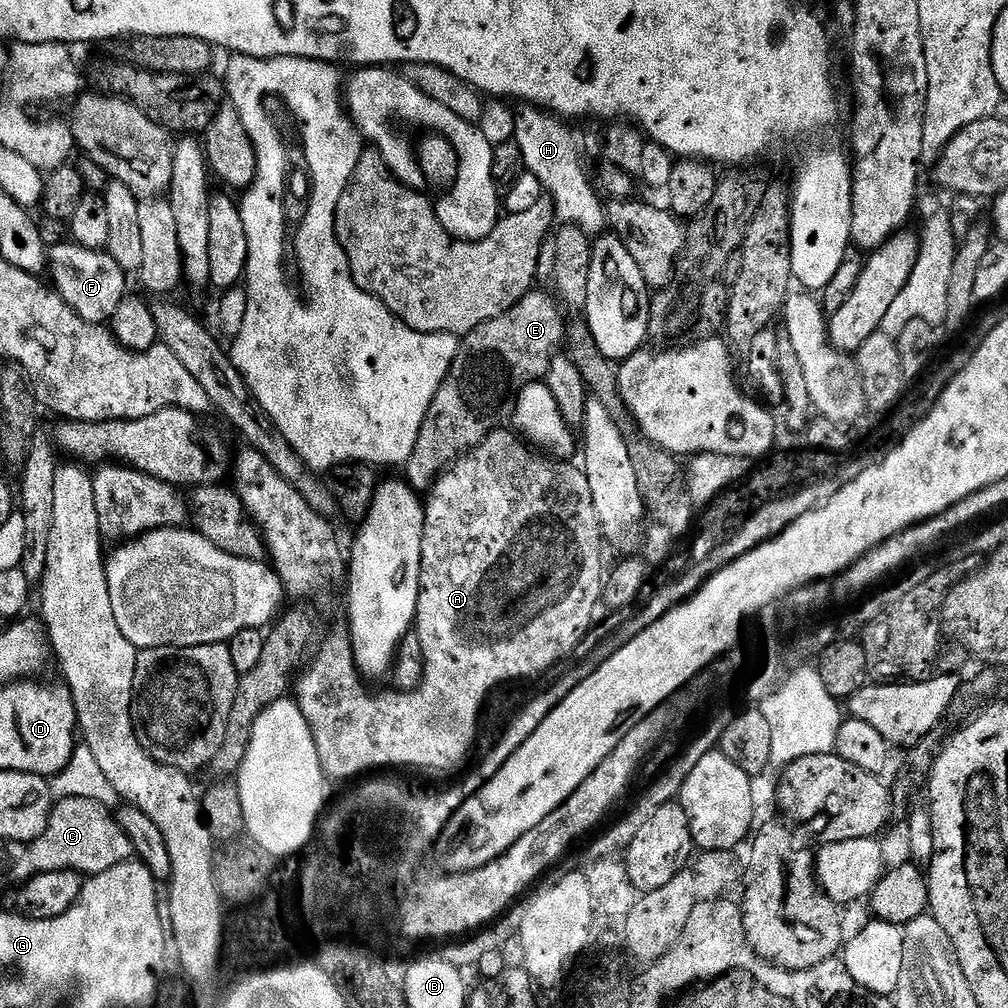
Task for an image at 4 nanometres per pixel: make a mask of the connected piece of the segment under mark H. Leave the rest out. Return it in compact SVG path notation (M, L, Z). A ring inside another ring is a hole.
M524 102L515 109L515 142L520 148L524 166L538 178L541 189L548 192L554 212L561 221L569 225L579 225L588 234L595 234L606 224L606 208L600 205L601 193L592 189L584 168L580 165L580 152L576 149L576 140L561 117L535 104Z

